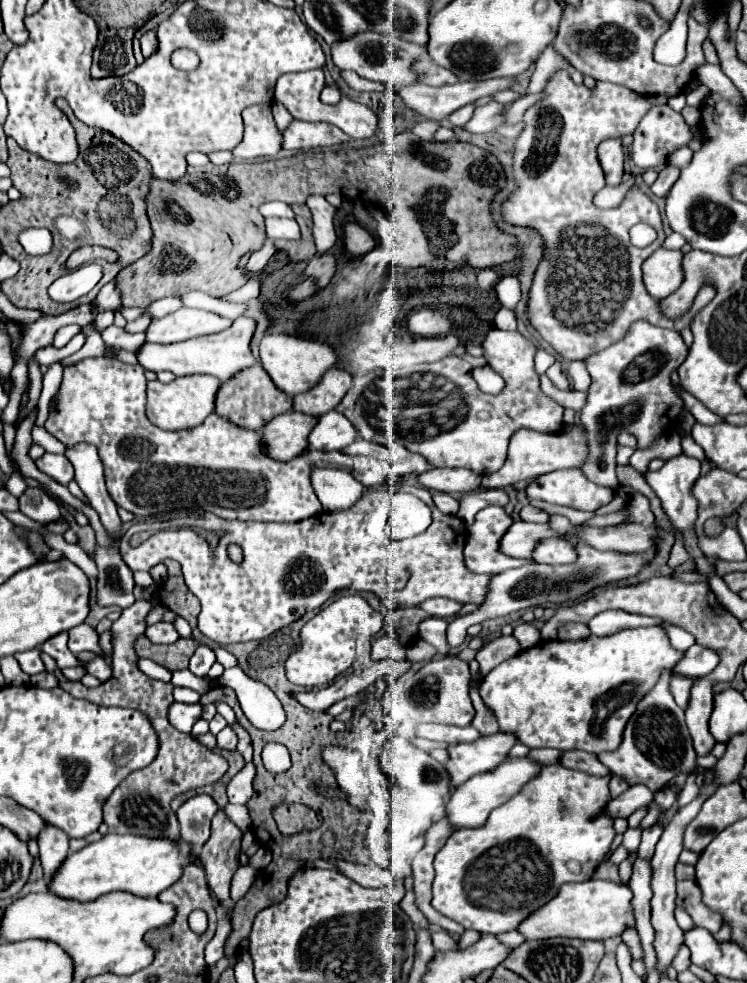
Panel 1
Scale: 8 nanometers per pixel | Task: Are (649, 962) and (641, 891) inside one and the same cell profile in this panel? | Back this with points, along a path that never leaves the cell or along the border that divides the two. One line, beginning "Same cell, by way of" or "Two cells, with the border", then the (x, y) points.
Same cell, by way of (644, 927)

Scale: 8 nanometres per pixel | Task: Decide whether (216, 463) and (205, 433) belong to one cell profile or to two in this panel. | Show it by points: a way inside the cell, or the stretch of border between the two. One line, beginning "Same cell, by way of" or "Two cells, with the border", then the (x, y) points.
Same cell, by way of (212, 447)

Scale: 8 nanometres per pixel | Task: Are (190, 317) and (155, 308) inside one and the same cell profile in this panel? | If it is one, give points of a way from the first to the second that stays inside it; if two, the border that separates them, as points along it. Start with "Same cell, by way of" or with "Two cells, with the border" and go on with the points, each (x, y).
Two cells, with the border (152, 319), (163, 318), (168, 314), (173, 314), (174, 312), (176, 312), (176, 310), (179, 310), (181, 307), (184, 307)

